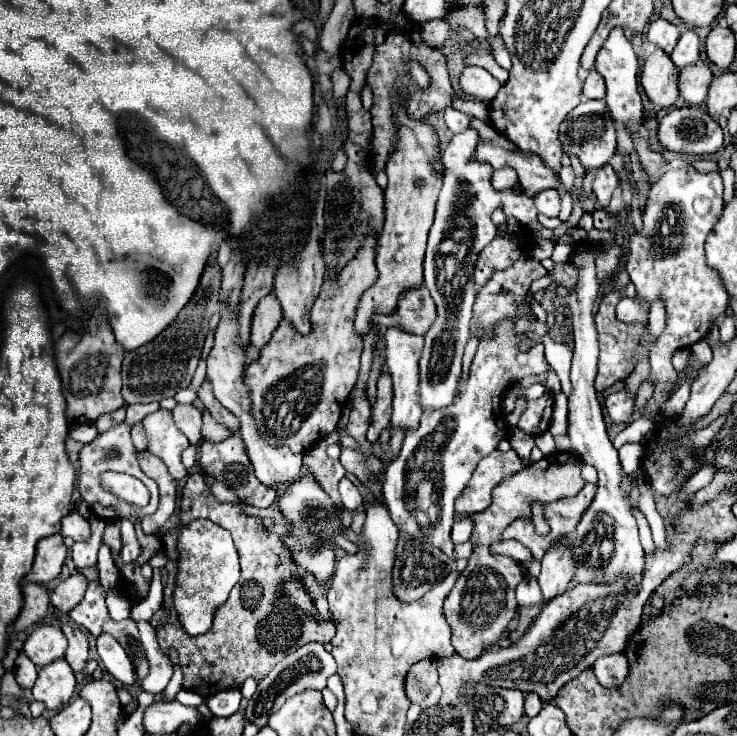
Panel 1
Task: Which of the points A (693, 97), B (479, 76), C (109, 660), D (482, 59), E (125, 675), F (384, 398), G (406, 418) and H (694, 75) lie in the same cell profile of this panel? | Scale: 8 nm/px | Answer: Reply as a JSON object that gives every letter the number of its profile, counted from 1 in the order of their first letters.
{"A":1,"B":2,"C":3,"D":4,"E":3,"F":5,"G":6,"H":1}

